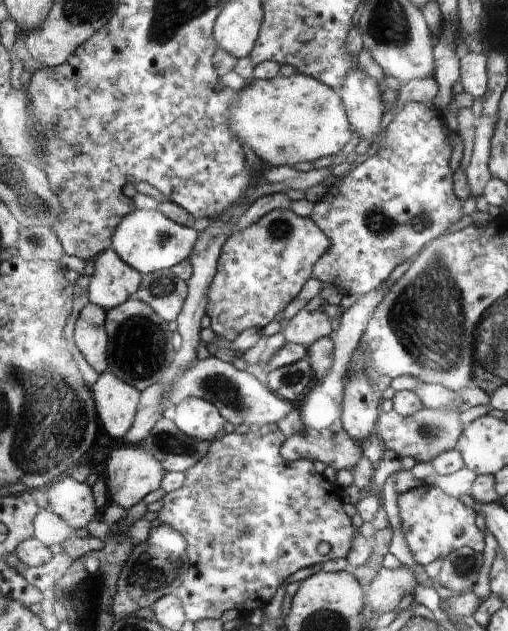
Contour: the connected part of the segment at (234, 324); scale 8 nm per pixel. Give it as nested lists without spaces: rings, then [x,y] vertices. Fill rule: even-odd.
[[[291,209],[268,212],[255,224],[243,228],[223,244],[217,274],[207,292],[206,314],[211,318],[211,330],[223,340],[235,340],[241,332],[267,326],[293,300],[312,276],[313,265],[329,248],[329,238],[311,217],[297,215]]]

